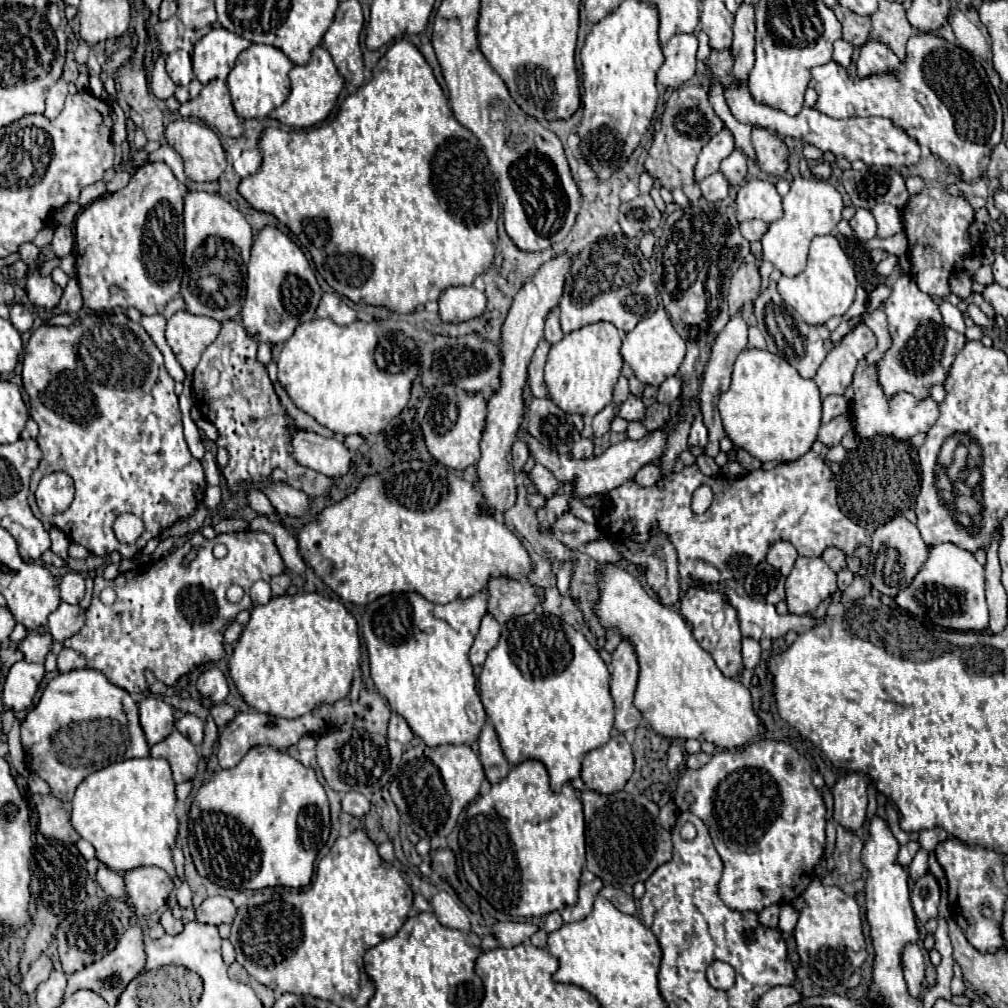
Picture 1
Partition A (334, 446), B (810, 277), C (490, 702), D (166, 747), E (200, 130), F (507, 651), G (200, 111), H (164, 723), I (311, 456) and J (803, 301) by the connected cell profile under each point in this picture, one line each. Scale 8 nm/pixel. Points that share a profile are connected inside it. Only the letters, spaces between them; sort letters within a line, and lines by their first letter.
A I
B J
C F
D
E
G
H

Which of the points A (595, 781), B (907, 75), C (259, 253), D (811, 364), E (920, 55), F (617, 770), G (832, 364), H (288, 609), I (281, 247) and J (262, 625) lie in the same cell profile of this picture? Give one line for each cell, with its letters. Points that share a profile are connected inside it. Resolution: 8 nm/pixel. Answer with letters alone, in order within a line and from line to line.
A F
B E
C I
D
G
H J

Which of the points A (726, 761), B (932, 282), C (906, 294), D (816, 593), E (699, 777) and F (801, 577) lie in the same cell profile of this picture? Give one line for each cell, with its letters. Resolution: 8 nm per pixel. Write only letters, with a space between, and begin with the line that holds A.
A E
B
C
D F

